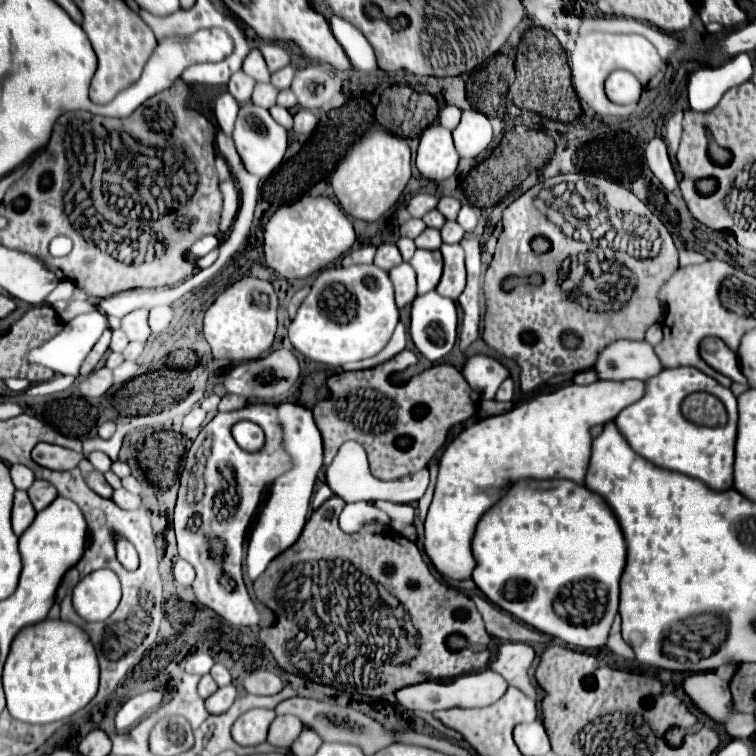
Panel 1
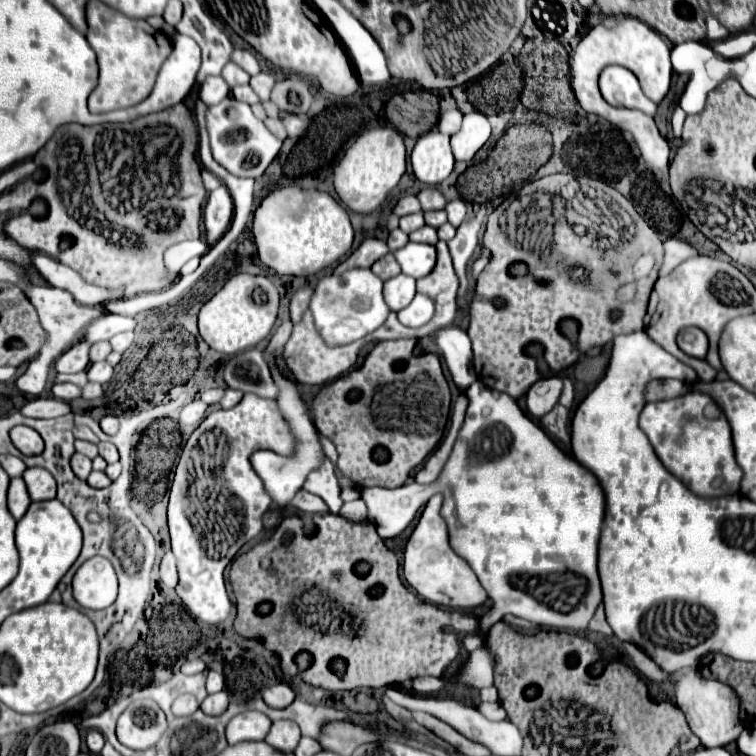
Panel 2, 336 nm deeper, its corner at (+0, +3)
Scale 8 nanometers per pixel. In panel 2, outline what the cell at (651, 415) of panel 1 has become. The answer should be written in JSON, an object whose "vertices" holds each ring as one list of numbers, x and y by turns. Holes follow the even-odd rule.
{"vertices":[[691,387,681,397,647,403,639,417,639,427,649,437,657,457,669,473,681,479,699,497,721,497,739,491,741,467,735,461,731,427,725,419,707,419,705,407,711,403,707,393]]}

